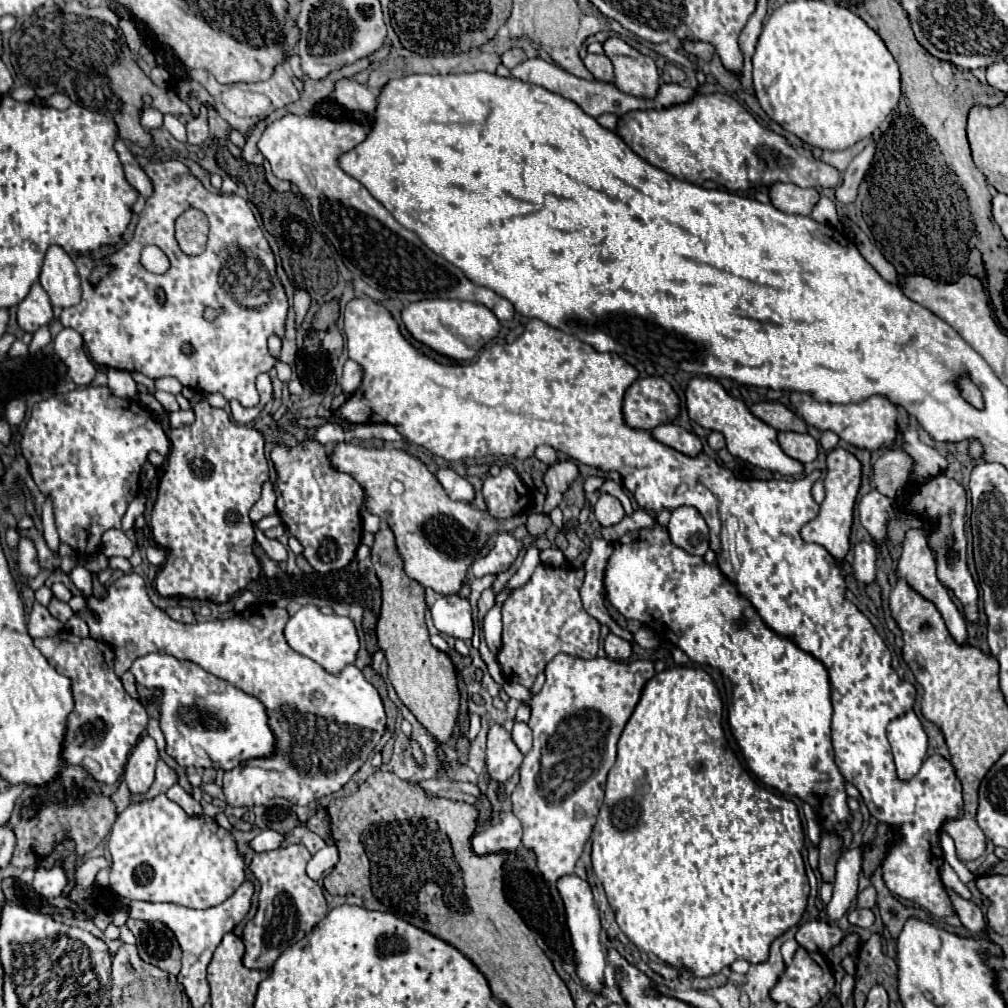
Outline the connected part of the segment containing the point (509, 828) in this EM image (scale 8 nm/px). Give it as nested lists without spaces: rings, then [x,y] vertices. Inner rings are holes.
[[[503,814],[503,820],[485,832],[473,836],[473,850],[477,854],[515,852],[521,846],[521,824],[513,814]]]

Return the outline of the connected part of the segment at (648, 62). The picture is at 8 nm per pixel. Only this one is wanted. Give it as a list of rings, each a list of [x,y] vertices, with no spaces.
[[[619,36],[603,42],[603,50],[615,66],[615,84],[621,92],[641,98],[653,98],[659,88],[655,62],[629,46]]]

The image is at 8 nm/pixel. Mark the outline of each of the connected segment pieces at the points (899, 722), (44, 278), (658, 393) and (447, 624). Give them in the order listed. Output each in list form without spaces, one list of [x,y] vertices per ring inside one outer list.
[[[911,710],[905,716],[895,718],[887,726],[887,736],[893,750],[897,776],[899,780],[907,782],[919,772],[927,752],[927,736],[915,712]]]
[[[51,246],[41,270],[41,286],[53,306],[67,308],[81,300],[81,282],[73,260],[61,246]]]
[[[646,376],[635,380],[625,394],[623,414],[633,428],[651,430],[673,420],[679,412],[679,398],[661,376]]]
[[[455,594],[441,596],[431,606],[431,614],[433,614],[433,624],[439,632],[461,640],[469,640],[473,636],[471,606],[465,598],[459,598]]]

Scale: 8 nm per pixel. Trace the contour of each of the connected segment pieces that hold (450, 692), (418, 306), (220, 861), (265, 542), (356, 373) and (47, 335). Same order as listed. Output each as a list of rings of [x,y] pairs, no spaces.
[[[387,526],[375,534],[375,544],[371,548],[371,560],[381,580],[381,616],[377,622],[377,638],[379,646],[385,650],[385,658],[389,664],[389,680],[401,698],[401,702],[413,712],[419,724],[433,736],[437,748],[437,758],[441,768],[447,768],[447,758],[443,752],[443,744],[453,738],[457,714],[459,714],[459,690],[457,690],[457,674],[451,658],[437,650],[429,642],[429,632],[425,626],[425,594],[423,586],[411,580],[403,572],[403,560],[397,554],[393,532]]]
[[[419,300],[403,306],[401,320],[417,342],[429,346],[433,352],[447,356],[455,362],[473,360],[481,350],[481,338],[495,338],[499,334],[499,320],[491,310],[487,310],[481,304],[461,300]]]
[[[165,794],[119,812],[109,834],[109,852],[113,856],[109,888],[131,900],[211,908],[243,884],[245,862],[231,834],[213,818],[187,816]]]
[[[253,524],[253,529],[255,530],[255,540],[263,550],[265,550],[265,554],[271,558],[271,560],[275,560],[275,562],[281,562],[281,560],[287,560],[287,550],[277,542],[277,540],[271,540],[271,538],[267,538],[261,530],[259,530],[256,525]]]
[[[347,360],[343,368],[343,392],[355,392],[355,386],[359,386],[359,378],[363,378],[363,368],[357,362]]]
[[[47,326],[39,328],[39,330],[33,334],[33,340],[31,340],[31,344],[29,344],[31,354],[35,354],[35,352],[41,350],[43,346],[47,346],[49,342],[51,342],[51,332],[49,332],[49,328],[47,328]]]

